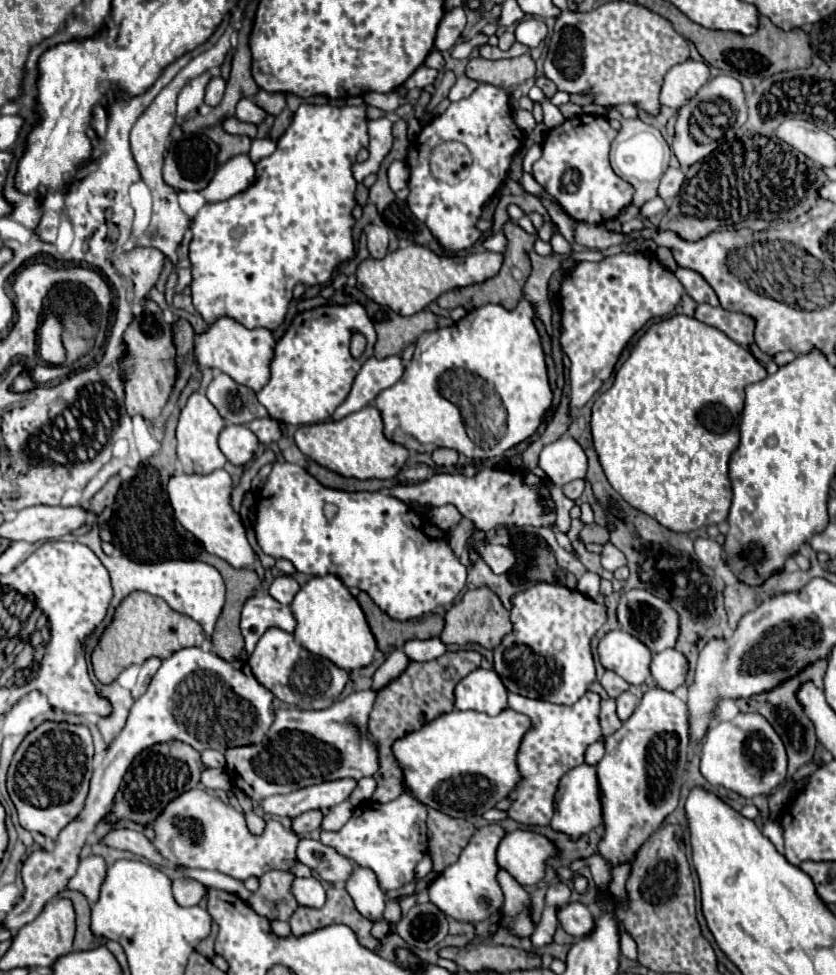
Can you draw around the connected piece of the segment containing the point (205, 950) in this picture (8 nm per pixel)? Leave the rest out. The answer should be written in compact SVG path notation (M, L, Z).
M212 923L211 933L208 938L204 939L197 945L196 950L202 954L203 956L211 959L215 955L214 951L214 943L217 937L217 933L219 931L218 925L216 923Z

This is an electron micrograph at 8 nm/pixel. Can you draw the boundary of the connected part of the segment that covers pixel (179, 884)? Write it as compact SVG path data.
M177 877L173 881L173 897L181 907L193 907L199 905L199 901L207 895L207 887L201 885L199 881L187 879L187 877Z

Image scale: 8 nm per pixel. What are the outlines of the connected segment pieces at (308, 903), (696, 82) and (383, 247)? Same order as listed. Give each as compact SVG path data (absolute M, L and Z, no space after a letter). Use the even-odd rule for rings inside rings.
M309 877L309 879L295 879L293 881L293 887L291 887L295 899L299 901L299 905L305 905L305 907L323 907L325 905L325 889L321 885L321 881L317 881L315 877Z
M685 61L675 65L663 81L661 89L661 105L667 105L671 109L679 109L689 99L697 95L697 89L709 81L709 67L705 63L697 61Z
M369 225L365 229L367 235L367 249L369 255L373 259L381 259L387 255L387 245L389 245L389 231L387 227L377 227L377 225Z

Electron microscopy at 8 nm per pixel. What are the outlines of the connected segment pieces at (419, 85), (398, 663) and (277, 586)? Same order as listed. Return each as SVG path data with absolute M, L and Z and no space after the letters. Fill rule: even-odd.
M419 67L407 81L405 81L405 89L427 89L435 83L439 71L431 69L431 67Z
M401 649L389 653L387 661L377 669L377 673L373 677L373 689L375 691L383 689L387 683L391 683L395 677L399 677L407 665L409 665L409 659L405 657L405 653Z
M279 575L279 577L273 581L273 585L271 585L271 589L269 589L269 595L271 595L273 599L277 599L279 603L289 605L289 603L293 601L293 597L297 595L297 591L299 591L299 583L297 583L293 577L289 577L289 575Z

